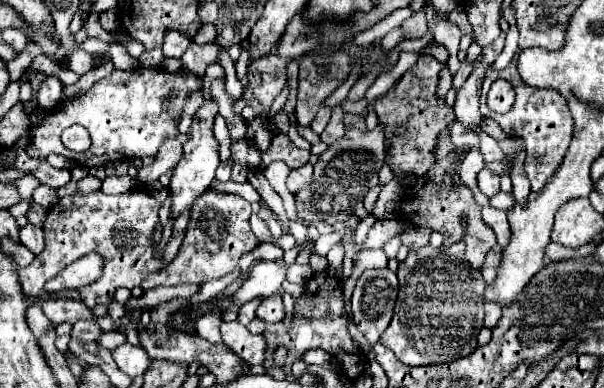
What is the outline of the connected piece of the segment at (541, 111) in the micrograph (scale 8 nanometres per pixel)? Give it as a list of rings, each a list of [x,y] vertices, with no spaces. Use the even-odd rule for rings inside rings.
[[[513,59],[503,71],[495,71],[493,67],[489,67],[487,77],[483,81],[483,89],[481,89],[481,115],[495,119],[503,127],[503,131],[507,131],[513,137],[523,139],[525,151],[527,151],[525,171],[527,171],[527,177],[531,181],[531,189],[541,191],[545,181],[553,175],[553,171],[559,169],[559,165],[563,161],[563,155],[569,147],[571,135],[573,135],[573,117],[567,109],[565,99],[553,89],[535,89],[535,87],[525,85],[523,79],[519,79],[519,71],[517,71],[515,59]],[[497,79],[509,81],[515,89],[515,95],[517,95],[513,107],[503,115],[487,109],[487,91],[493,85],[493,81],[497,81]]]

